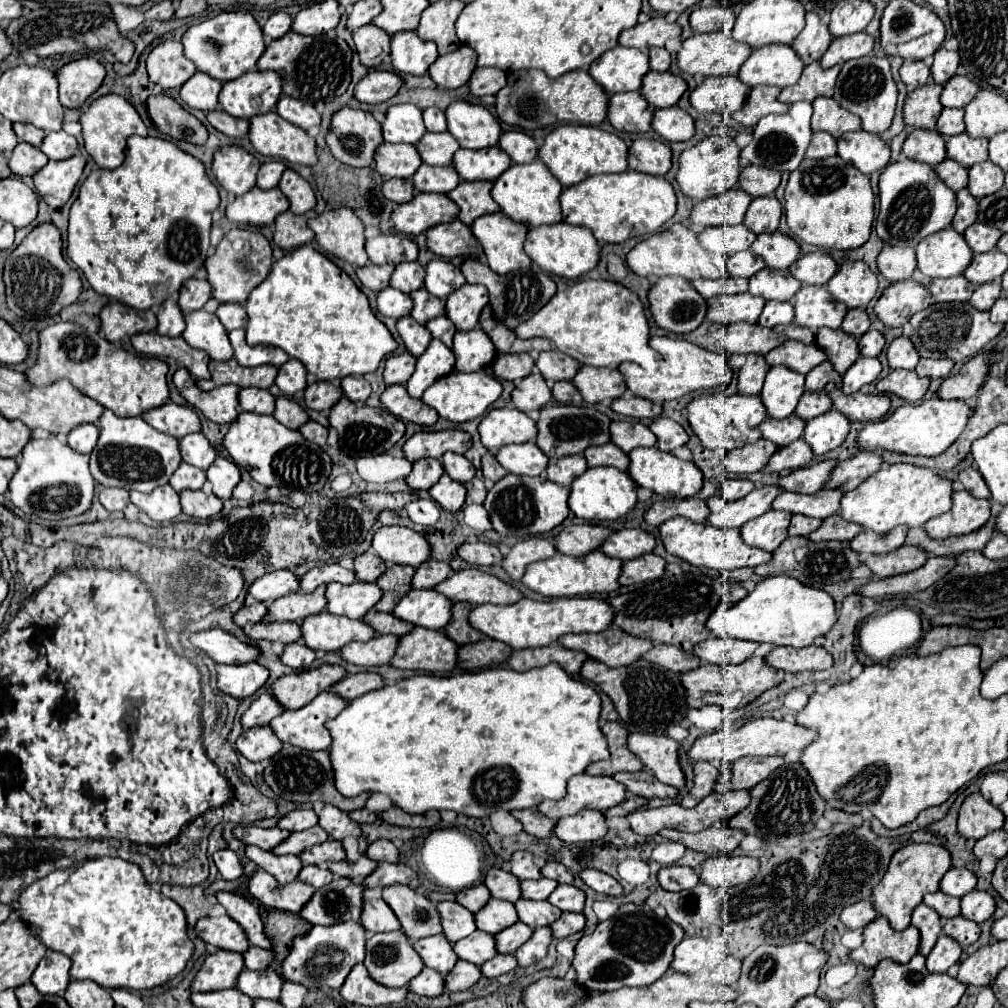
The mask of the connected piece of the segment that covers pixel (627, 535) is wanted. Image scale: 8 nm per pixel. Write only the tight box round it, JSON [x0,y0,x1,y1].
[600,528,656,562]

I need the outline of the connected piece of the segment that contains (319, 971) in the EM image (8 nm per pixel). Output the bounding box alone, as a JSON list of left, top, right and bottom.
[282,922,366,990]

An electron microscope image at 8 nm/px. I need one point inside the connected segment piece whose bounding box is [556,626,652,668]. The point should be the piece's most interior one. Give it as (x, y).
(612, 645)

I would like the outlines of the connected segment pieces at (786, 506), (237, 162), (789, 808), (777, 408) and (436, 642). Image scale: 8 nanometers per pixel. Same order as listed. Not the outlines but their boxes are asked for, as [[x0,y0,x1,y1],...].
[[772,490,840,518],[212,146,260,196],[728,762,826,840],[760,366,804,418],[390,626,458,674]]

